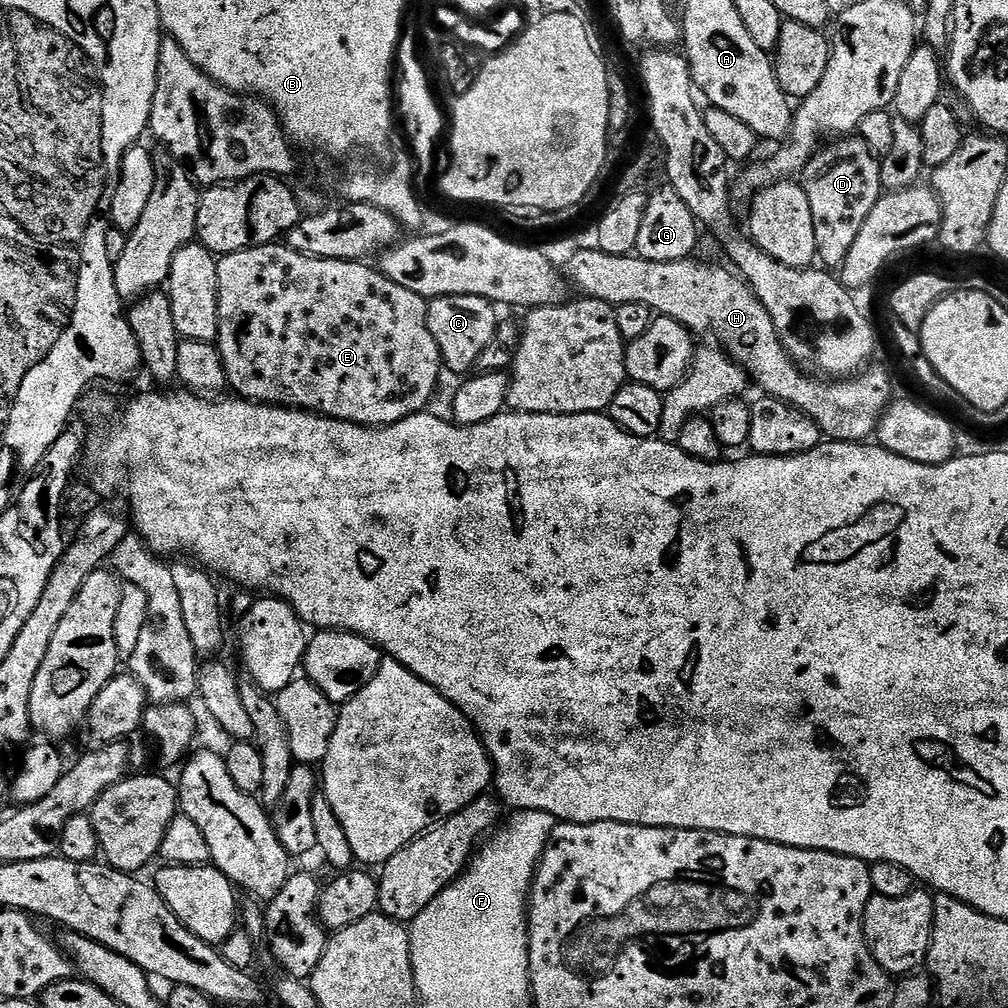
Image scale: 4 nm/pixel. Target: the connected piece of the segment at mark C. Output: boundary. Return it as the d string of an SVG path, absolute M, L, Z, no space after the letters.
M438 296L428 300L428 325L434 342L438 342L440 358L445 369L471 373L478 362L478 354L486 350L498 323L497 305L480 296Z

